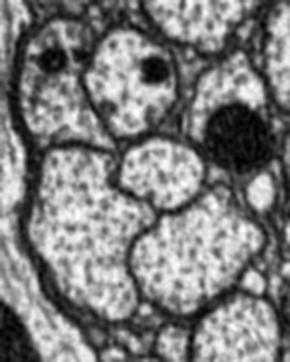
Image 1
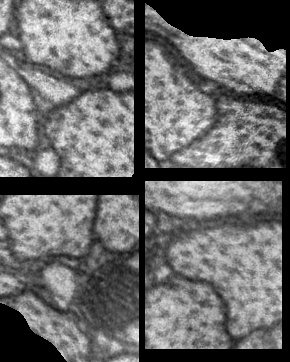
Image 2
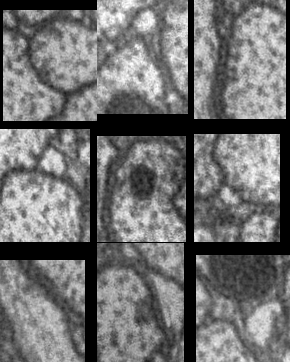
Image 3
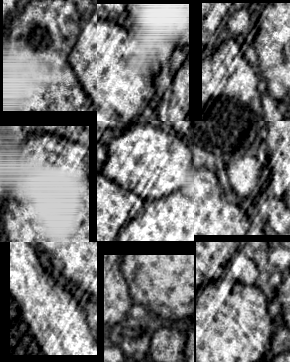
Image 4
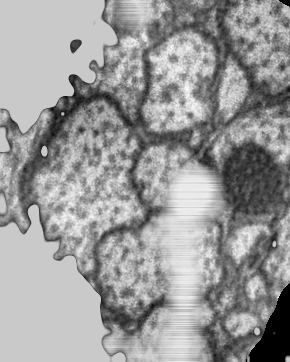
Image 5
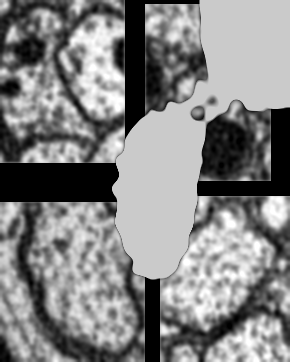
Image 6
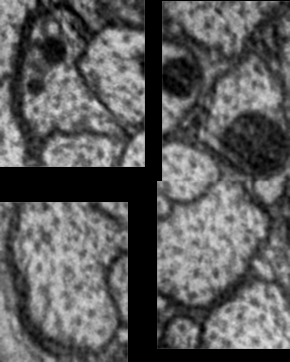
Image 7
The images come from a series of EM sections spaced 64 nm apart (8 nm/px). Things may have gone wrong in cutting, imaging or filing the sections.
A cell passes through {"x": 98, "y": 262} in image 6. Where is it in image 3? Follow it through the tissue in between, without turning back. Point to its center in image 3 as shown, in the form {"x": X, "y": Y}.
{"x": 275, "y": 90}

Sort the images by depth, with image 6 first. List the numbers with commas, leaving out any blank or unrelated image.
6, 7, 1, 4, 2, 3, 5

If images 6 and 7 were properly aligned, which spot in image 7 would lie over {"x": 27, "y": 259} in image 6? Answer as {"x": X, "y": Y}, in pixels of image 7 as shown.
{"x": 13, "y": 252}

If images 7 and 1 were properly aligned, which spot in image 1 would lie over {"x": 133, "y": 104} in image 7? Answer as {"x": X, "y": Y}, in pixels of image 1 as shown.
{"x": 128, "y": 117}

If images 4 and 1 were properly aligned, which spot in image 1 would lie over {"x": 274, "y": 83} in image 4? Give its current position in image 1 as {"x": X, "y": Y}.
{"x": 282, "y": 91}

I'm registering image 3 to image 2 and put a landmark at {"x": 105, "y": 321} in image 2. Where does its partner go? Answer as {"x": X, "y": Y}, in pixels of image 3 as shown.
{"x": 263, "y": 266}

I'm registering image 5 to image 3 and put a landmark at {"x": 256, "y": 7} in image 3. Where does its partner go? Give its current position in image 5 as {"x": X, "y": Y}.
{"x": 99, "y": 103}

